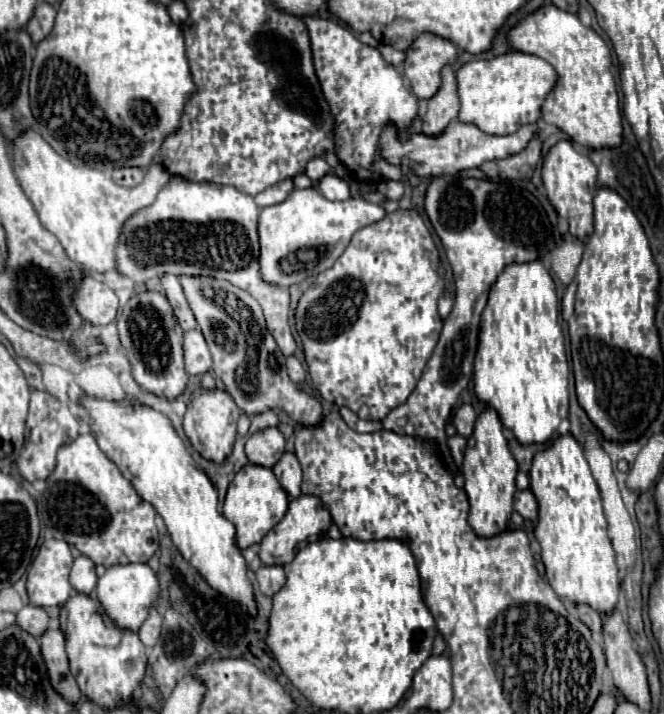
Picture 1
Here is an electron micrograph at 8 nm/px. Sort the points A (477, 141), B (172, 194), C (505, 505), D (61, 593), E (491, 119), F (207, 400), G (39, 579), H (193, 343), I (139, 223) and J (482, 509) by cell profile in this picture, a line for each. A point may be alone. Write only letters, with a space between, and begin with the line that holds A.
A
B I
C J
D G
E
F
H

